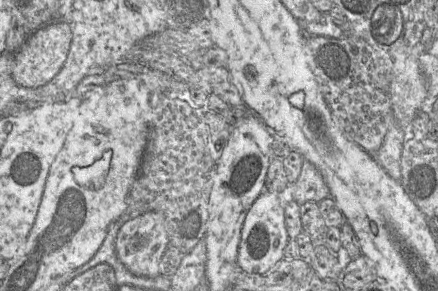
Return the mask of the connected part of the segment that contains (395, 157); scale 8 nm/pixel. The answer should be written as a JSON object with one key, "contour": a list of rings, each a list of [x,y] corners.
{"contour":[[[393,121],[384,137],[381,147],[374,154],[378,163],[393,179],[398,181],[401,180],[401,155],[406,139],[407,132]]]}

